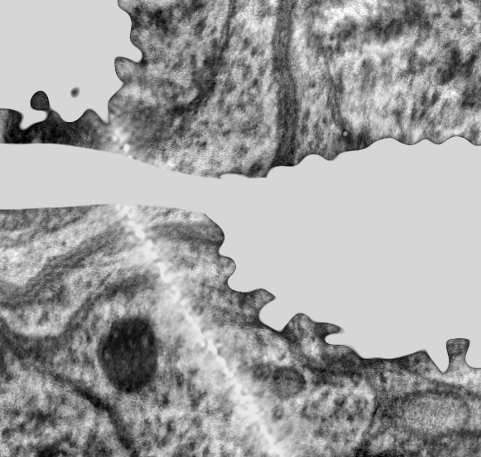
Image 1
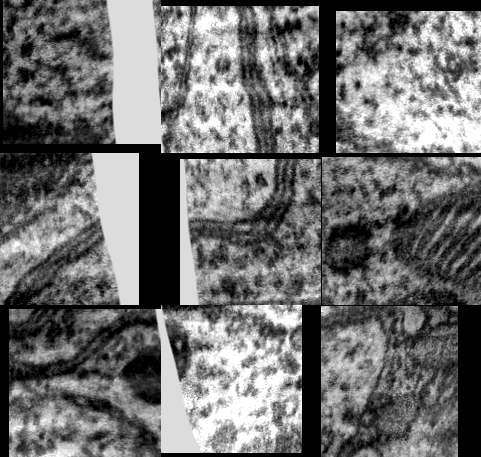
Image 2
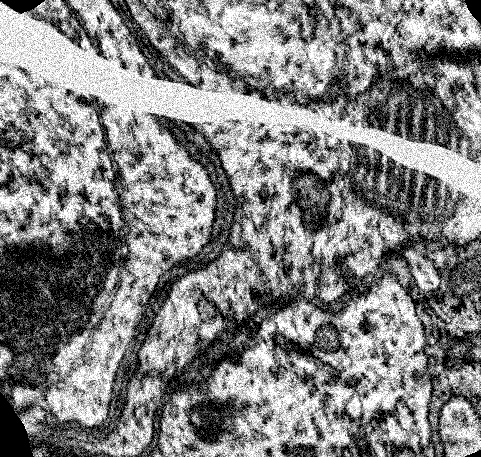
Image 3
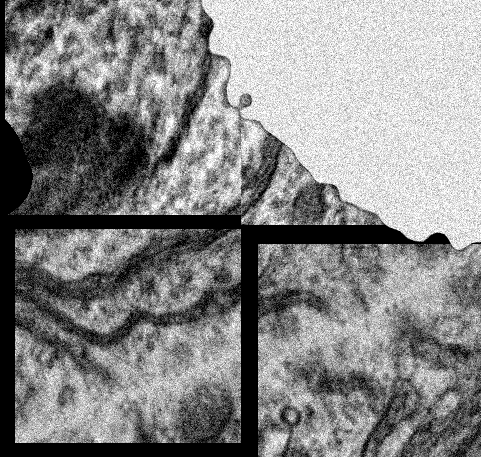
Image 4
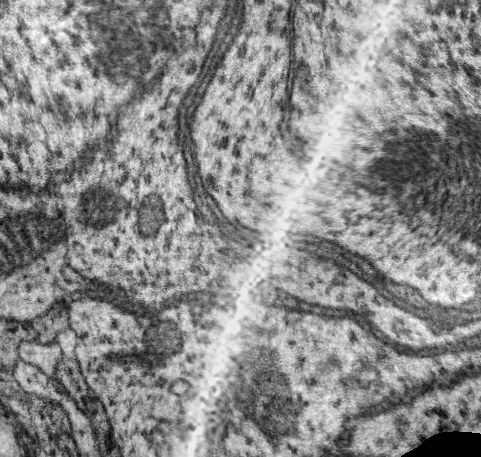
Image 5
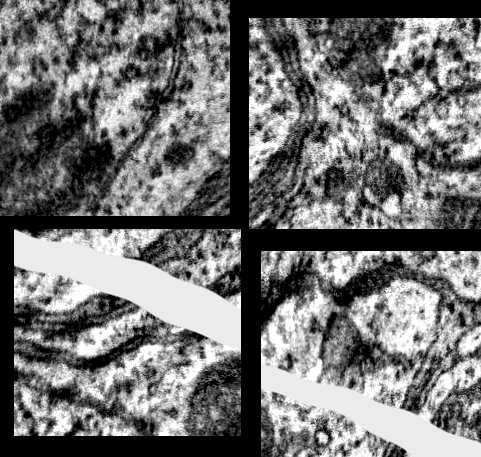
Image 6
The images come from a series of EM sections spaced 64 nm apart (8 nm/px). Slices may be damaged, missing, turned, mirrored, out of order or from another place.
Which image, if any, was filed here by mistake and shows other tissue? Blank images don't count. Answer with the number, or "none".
none

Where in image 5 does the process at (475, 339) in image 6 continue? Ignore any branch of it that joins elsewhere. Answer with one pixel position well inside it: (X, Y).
(45, 356)

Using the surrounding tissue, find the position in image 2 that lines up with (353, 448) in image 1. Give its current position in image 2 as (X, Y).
(363, 394)

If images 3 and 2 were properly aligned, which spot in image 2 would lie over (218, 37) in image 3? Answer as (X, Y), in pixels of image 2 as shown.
(341, 63)

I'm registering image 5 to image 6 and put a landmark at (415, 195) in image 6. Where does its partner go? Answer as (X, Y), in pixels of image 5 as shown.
(65, 217)

